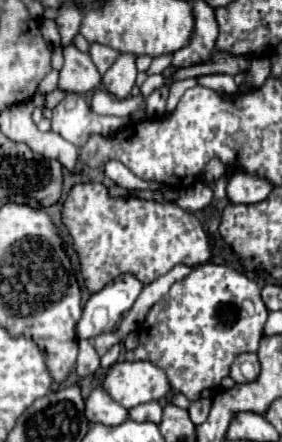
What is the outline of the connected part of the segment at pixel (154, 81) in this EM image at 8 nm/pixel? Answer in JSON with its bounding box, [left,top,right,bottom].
[140,74,172,98]

